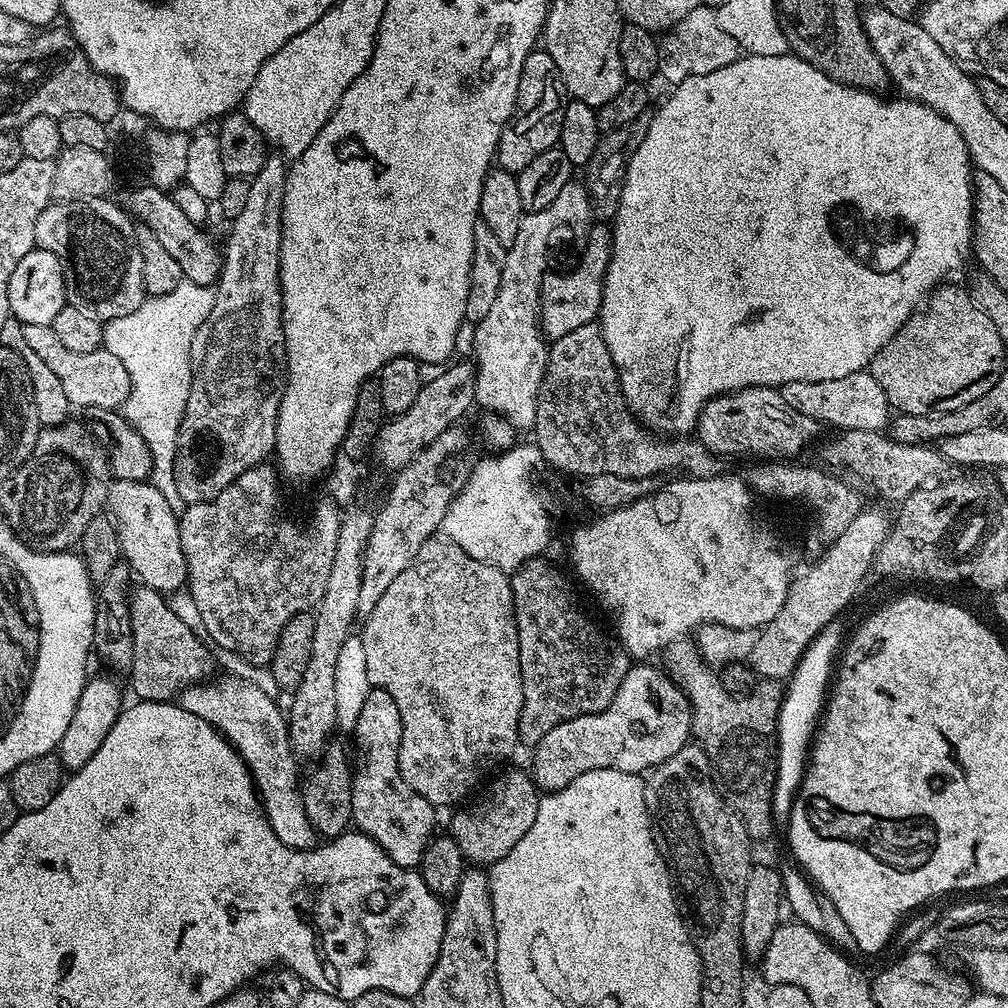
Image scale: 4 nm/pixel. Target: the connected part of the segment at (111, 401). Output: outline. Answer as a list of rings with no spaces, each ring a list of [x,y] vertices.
[[[26,324],[24,333],[27,344],[38,354],[38,358],[42,358],[42,362],[46,362],[46,367],[60,379],[69,405],[73,409],[123,409],[132,387],[130,386],[130,374],[126,374],[126,366],[122,366],[122,361],[115,354],[110,354],[102,346],[98,350],[90,350],[90,354],[77,354],[75,350],[68,349],[58,339],[58,334],[54,334],[50,324],[42,326]]]

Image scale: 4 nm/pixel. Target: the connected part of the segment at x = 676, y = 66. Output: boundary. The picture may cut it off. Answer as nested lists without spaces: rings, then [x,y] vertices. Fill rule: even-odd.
[[[698,4],[690,11],[683,13],[669,28],[668,34],[660,40],[659,70],[657,77],[662,78],[667,86],[675,86],[686,78],[698,74],[710,74],[739,59],[740,47],[734,38],[722,30],[717,20],[716,11],[706,4]]]

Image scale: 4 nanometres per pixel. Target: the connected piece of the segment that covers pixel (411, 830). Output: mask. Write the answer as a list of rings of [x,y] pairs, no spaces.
[[[372,688],[371,692],[366,694],[366,702],[363,703],[358,717],[354,736],[356,736],[357,746],[364,748],[364,769],[360,773],[359,771],[355,773],[352,782],[353,814],[351,823],[359,831],[365,832],[378,846],[382,846],[384,853],[398,866],[415,869],[420,863],[426,846],[434,839],[434,833],[437,831],[435,828],[438,812],[430,801],[420,797],[414,790],[410,790],[400,776],[396,759],[402,742],[402,718],[398,714],[398,706],[394,702],[394,698],[390,698],[390,694],[386,694],[386,690]]]

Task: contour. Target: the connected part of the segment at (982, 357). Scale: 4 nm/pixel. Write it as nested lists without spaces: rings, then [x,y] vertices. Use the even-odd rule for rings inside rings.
[[[941,287],[933,291],[923,301],[922,307],[912,313],[904,327],[894,334],[894,338],[878,354],[874,354],[870,371],[874,378],[886,390],[889,405],[897,413],[930,416],[938,412],[958,410],[974,398],[982,398],[994,382],[998,382],[1000,373],[1005,371],[1004,352],[1006,345],[998,334],[994,322],[976,305],[975,299],[956,288]]]

